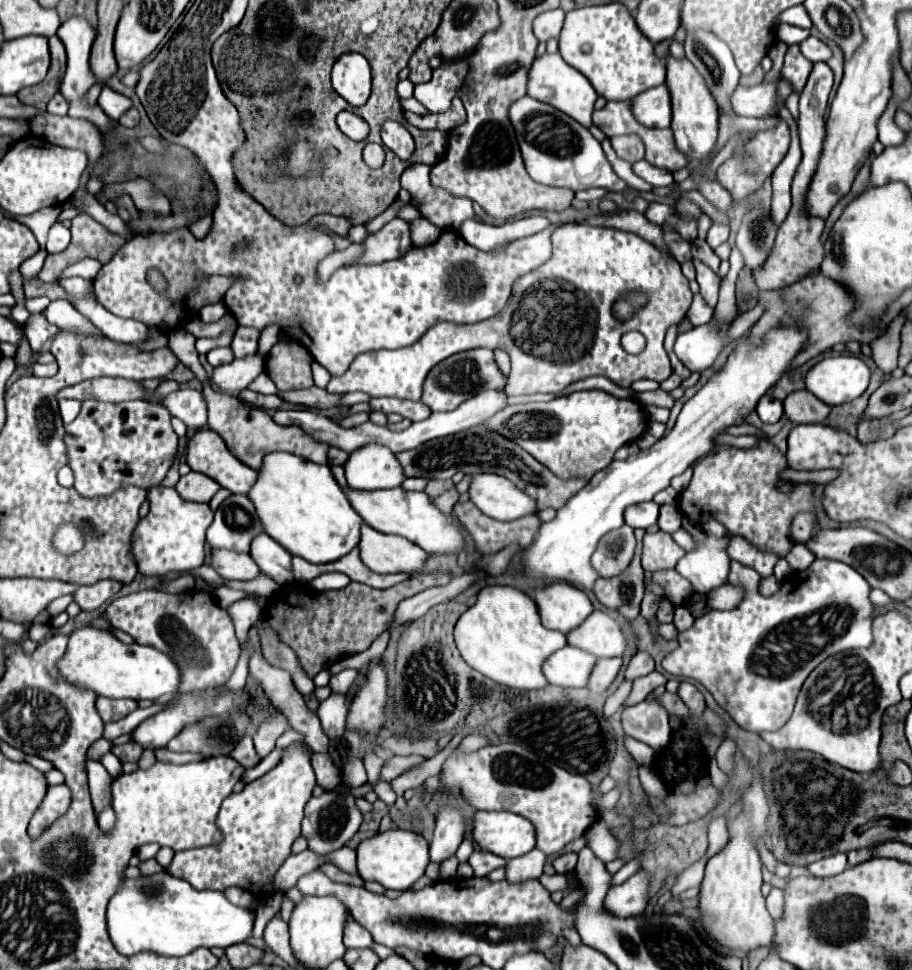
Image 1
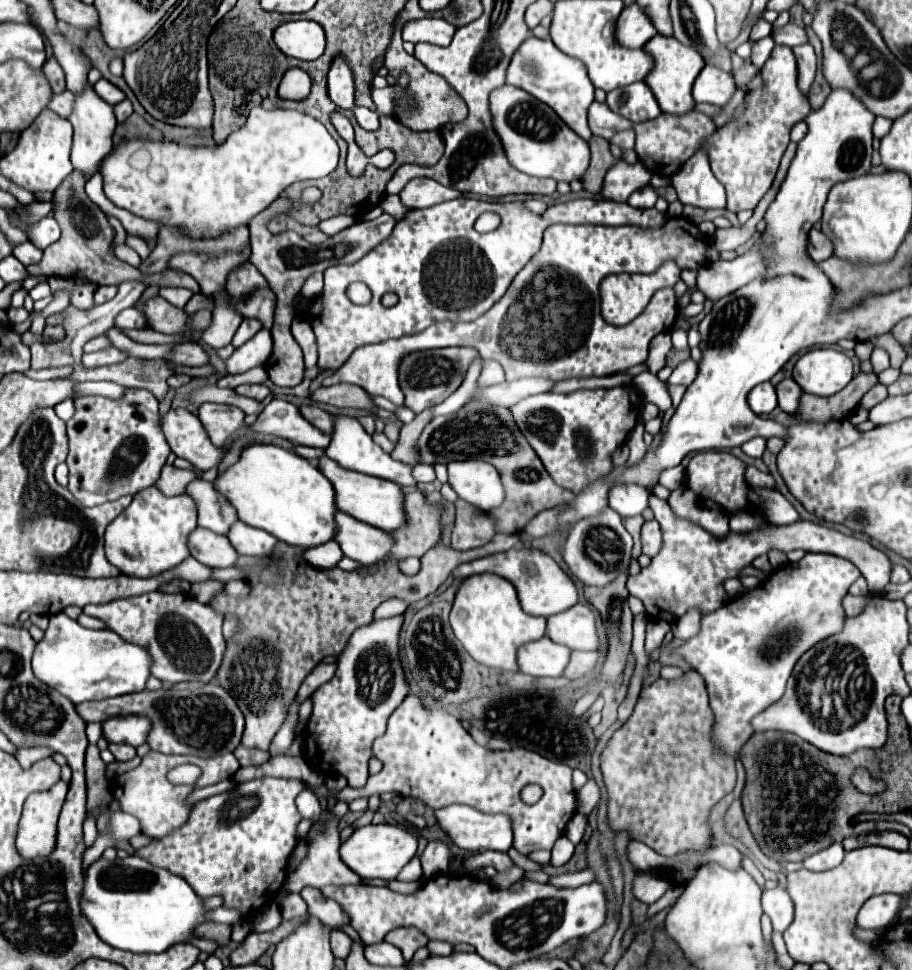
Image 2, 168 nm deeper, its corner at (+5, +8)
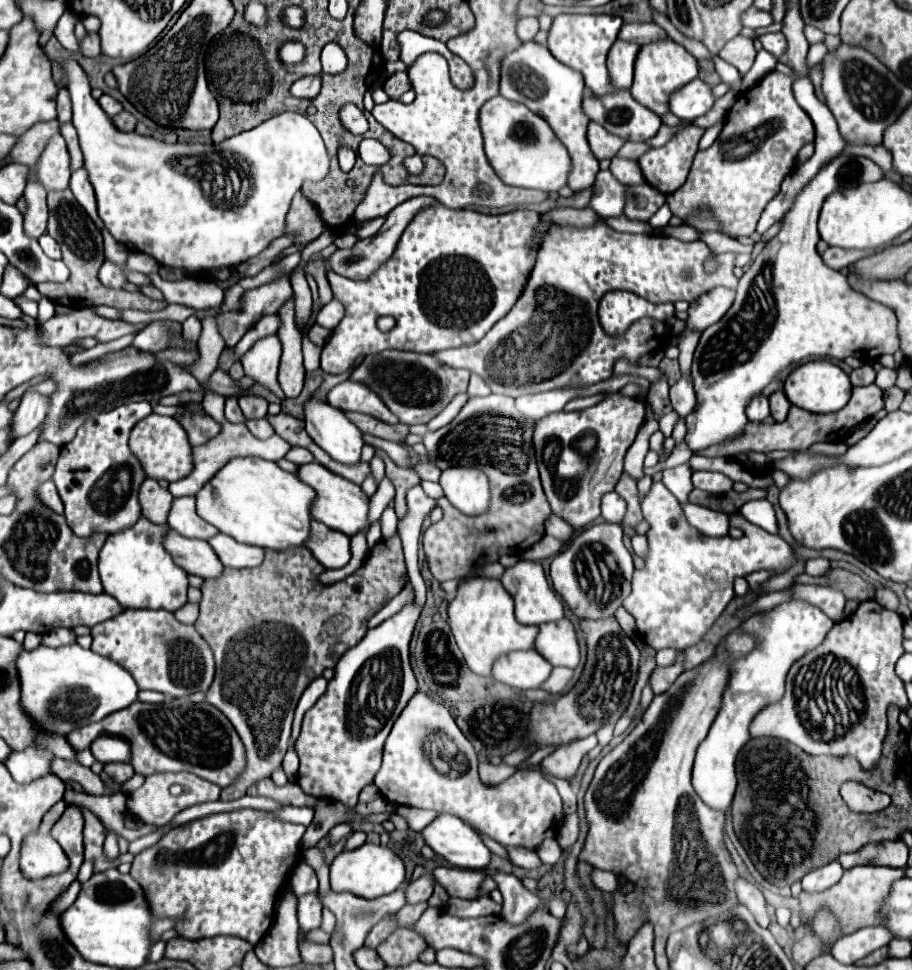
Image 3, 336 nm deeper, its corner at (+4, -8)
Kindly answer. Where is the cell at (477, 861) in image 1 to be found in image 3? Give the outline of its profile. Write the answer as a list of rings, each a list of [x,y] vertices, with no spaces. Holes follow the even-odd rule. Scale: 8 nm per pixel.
[[[494,872],[492,878],[498,884],[498,890],[504,896],[504,906],[502,906],[502,918],[510,920],[512,924],[518,924],[518,920],[524,920],[530,916],[530,912],[538,910],[538,896],[528,892],[522,886],[522,880],[516,878],[514,874],[506,872]]]

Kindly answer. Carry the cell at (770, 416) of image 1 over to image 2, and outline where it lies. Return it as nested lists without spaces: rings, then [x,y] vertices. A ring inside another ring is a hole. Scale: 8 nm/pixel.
[[[761,382],[757,388],[753,388],[749,392],[747,400],[749,400],[749,406],[755,414],[769,414],[777,406],[775,388],[771,386],[771,382]]]

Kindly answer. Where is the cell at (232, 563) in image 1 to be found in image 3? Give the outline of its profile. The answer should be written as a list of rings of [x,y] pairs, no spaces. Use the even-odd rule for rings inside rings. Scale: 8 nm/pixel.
[[[174,530],[166,534],[164,542],[166,542],[166,550],[174,556],[174,562],[180,568],[184,568],[188,574],[208,580],[224,572],[224,564],[220,562],[220,558],[216,556],[216,552],[208,542],[178,536]]]

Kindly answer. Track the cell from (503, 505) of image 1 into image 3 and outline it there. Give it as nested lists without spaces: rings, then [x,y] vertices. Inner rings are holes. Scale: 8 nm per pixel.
[[[448,468],[440,476],[444,496],[466,516],[486,514],[490,508],[488,478],[478,468]]]

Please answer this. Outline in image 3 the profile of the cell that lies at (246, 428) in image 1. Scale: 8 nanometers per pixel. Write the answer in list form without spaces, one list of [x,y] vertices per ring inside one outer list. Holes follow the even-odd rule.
[[[190,404],[194,408],[194,414],[186,414],[182,418],[178,418],[178,422],[182,424],[182,428],[188,432],[190,444],[192,446],[202,446],[208,440],[212,440],[214,436],[218,436],[220,432],[220,424],[214,422],[208,414],[202,414],[200,404]]]

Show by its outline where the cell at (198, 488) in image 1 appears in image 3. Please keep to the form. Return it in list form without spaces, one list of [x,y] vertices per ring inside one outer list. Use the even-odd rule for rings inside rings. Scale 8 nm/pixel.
[[[146,478],[146,484],[142,484],[140,500],[142,500],[142,516],[152,520],[154,524],[164,524],[168,520],[168,512],[174,502],[174,496],[170,494],[168,488],[162,488],[156,480]]]

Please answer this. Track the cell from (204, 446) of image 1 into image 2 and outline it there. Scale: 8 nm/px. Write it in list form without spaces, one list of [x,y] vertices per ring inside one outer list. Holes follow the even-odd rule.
[[[169,408],[169,412],[161,416],[161,432],[165,434],[165,440],[171,446],[173,454],[179,456],[179,458],[189,460],[195,468],[205,472],[205,470],[213,468],[213,466],[217,466],[221,462],[221,450],[211,444],[211,440],[205,434],[205,428],[201,426],[199,418],[195,414],[191,414],[189,410],[185,410],[185,408]]]

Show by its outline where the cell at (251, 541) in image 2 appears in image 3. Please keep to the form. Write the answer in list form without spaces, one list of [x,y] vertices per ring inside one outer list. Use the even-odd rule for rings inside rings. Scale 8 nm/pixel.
[[[218,534],[208,544],[214,548],[226,568],[254,568],[264,560],[264,548],[240,544],[228,534]]]

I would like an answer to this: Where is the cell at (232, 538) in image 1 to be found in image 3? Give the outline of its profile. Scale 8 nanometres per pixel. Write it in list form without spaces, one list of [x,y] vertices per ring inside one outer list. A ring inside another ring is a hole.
[[[192,496],[188,498],[174,498],[168,524],[182,536],[186,538],[200,538],[200,540],[210,540],[212,536],[218,534],[218,528],[202,520],[196,512],[196,502]]]

